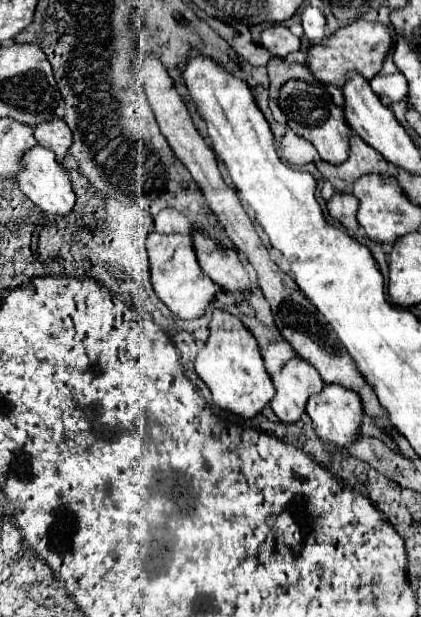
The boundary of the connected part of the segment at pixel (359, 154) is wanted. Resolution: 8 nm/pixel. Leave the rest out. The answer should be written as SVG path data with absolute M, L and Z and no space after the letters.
M352 135L350 139L350 157L342 165L330 165L326 161L316 163L320 175L332 183L332 187L338 193L350 193L352 185L362 177L370 173L386 173L390 171L386 159L378 155L368 143L364 143L358 135Z

